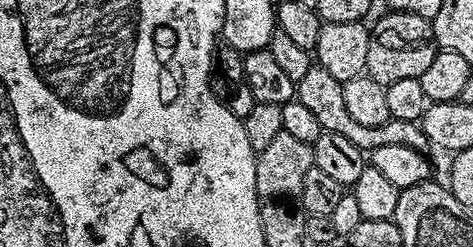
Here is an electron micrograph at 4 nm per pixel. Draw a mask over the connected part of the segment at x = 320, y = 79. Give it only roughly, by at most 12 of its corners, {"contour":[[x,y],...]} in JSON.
{"contour":[[312,63],[297,99],[321,122],[371,153],[377,146],[432,151],[419,122],[361,126],[345,110],[343,85]]}

